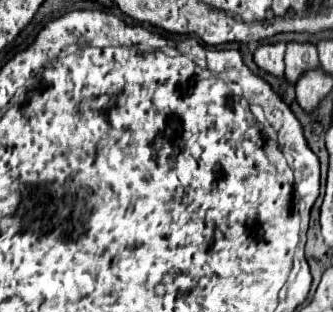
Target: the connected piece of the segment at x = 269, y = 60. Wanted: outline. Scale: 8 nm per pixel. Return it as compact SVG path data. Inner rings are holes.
M263 44L255 50L255 64L267 74L273 74L277 78L283 76L283 54L285 54L285 44Z

